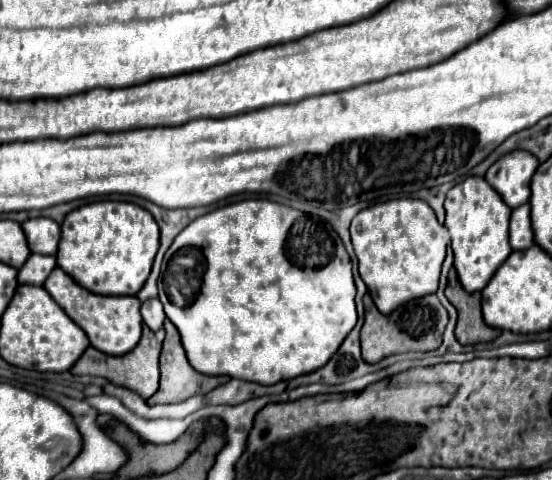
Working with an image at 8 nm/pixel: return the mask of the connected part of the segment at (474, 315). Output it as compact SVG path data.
M454 270L448 276L446 298L458 310L456 340L462 346L478 344L478 342L492 342L494 338L500 336L502 330L488 328L488 324L484 324L484 318L482 318L482 312L480 312L480 292L476 292L476 294L464 292Z

